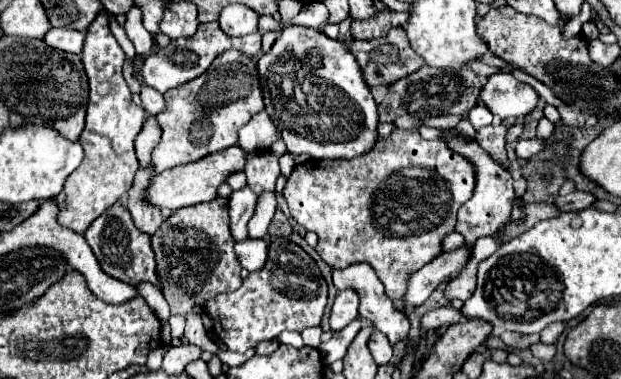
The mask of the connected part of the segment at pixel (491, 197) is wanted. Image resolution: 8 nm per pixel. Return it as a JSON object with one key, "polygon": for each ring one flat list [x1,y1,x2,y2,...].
{"polygon":[[455,131,449,133,447,137,447,145,465,155,467,159,471,159,471,163,475,163,475,171,477,171,477,187,473,197,459,209,459,217,457,217,457,231,465,237,465,241,469,245,475,245,475,241,479,237,487,237,487,235,495,235,497,229,501,225,505,225,511,217,513,205,515,205,515,189,513,189,513,177,509,175,507,169,503,169,499,163,495,163,485,149,475,141,475,139,467,139,457,135]]}

